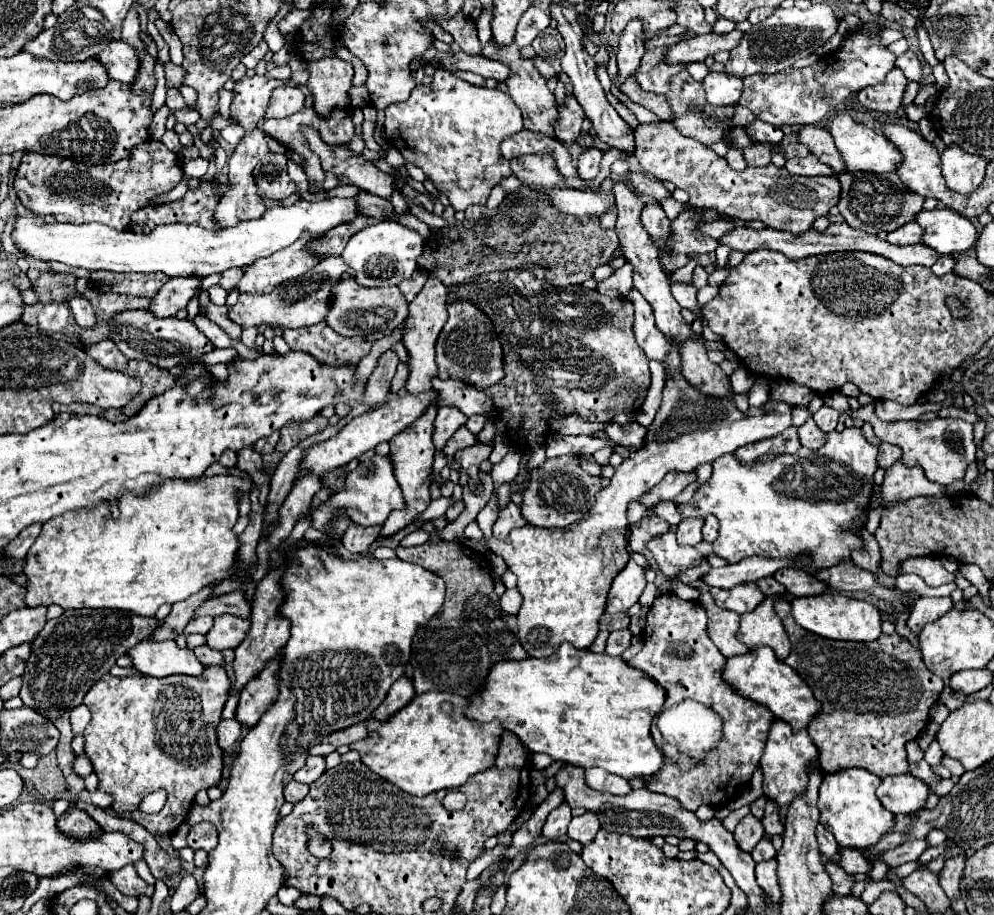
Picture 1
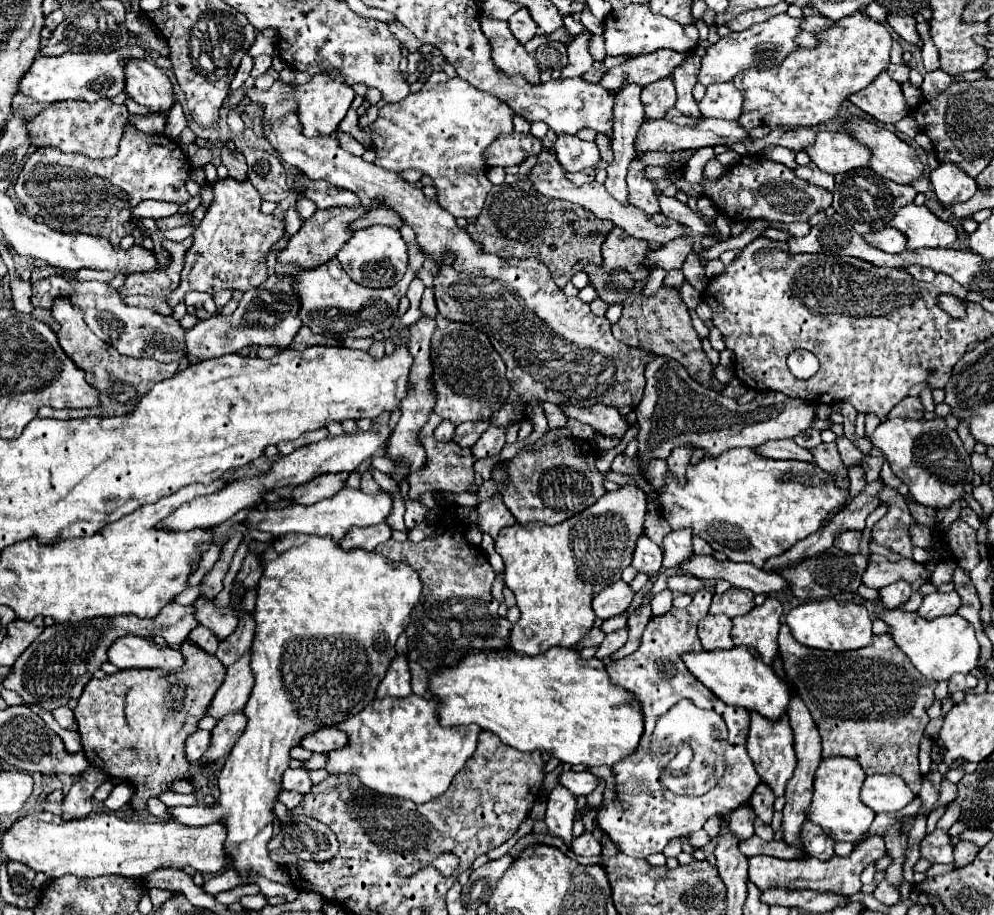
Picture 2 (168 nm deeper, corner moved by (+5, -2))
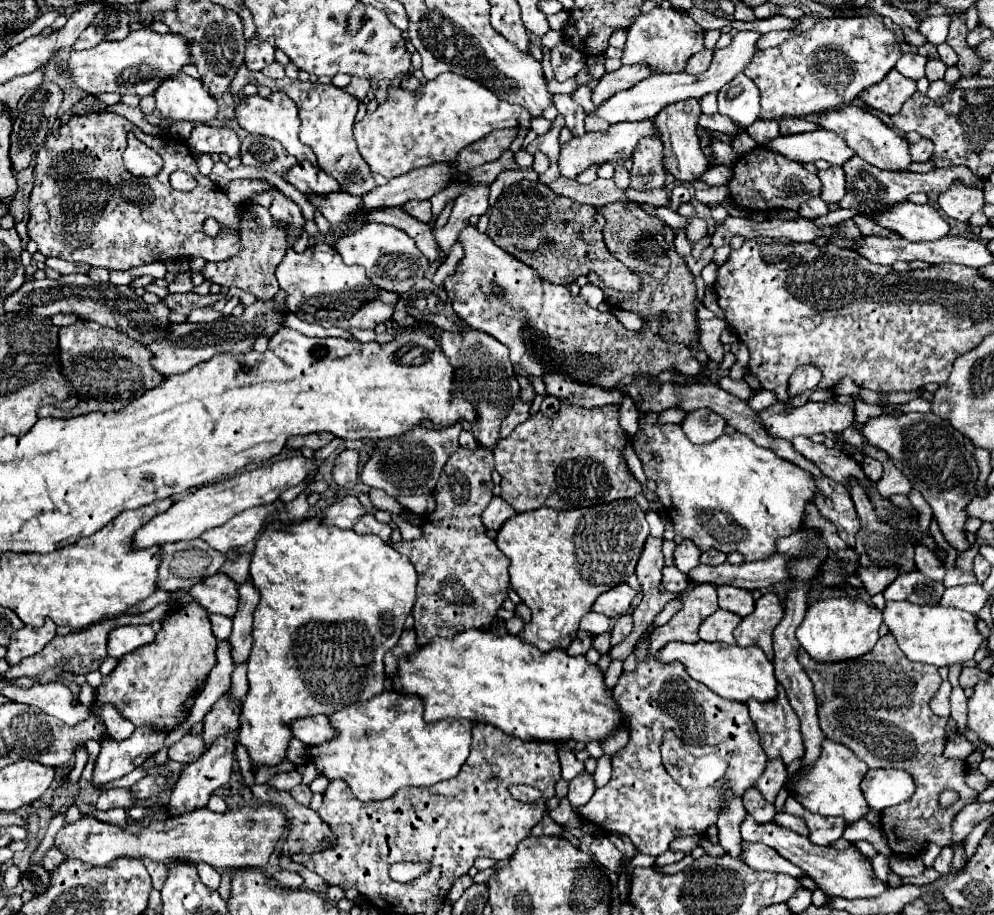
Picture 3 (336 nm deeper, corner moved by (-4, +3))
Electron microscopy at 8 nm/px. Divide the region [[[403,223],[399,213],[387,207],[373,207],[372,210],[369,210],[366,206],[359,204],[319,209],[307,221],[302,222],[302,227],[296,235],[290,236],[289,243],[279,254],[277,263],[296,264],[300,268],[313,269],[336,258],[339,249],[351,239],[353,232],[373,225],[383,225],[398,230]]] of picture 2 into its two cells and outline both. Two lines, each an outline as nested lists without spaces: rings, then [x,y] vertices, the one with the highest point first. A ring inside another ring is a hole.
[[[364,205],[334,207],[330,209],[319,209],[314,215],[302,222],[302,227],[296,235],[290,236],[289,243],[278,256],[278,264],[296,264],[300,268],[313,269],[318,265],[323,265],[330,259],[336,258],[339,249],[343,247],[353,232],[350,225],[356,219],[364,217],[369,208]]]
[[[373,207],[372,210],[364,215],[364,217],[353,221],[350,228],[355,232],[359,229],[364,229],[373,225],[383,225],[398,230],[403,223],[403,219],[401,219],[399,213],[395,212],[394,209],[387,207]]]

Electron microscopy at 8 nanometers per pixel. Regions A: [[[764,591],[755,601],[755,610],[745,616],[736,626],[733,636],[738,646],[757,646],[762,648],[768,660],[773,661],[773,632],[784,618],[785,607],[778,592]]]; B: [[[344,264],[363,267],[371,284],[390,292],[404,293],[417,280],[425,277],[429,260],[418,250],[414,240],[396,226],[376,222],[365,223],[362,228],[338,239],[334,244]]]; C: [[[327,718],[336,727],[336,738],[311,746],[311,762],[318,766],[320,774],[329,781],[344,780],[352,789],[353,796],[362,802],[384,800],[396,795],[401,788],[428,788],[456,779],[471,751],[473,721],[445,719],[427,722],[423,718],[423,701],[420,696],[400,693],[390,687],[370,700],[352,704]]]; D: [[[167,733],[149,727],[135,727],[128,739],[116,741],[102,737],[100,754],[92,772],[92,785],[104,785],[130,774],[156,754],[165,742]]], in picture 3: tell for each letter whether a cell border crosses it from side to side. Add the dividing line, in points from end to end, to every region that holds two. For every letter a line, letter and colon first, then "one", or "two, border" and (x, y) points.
A: one
B: one
C: one
D: one

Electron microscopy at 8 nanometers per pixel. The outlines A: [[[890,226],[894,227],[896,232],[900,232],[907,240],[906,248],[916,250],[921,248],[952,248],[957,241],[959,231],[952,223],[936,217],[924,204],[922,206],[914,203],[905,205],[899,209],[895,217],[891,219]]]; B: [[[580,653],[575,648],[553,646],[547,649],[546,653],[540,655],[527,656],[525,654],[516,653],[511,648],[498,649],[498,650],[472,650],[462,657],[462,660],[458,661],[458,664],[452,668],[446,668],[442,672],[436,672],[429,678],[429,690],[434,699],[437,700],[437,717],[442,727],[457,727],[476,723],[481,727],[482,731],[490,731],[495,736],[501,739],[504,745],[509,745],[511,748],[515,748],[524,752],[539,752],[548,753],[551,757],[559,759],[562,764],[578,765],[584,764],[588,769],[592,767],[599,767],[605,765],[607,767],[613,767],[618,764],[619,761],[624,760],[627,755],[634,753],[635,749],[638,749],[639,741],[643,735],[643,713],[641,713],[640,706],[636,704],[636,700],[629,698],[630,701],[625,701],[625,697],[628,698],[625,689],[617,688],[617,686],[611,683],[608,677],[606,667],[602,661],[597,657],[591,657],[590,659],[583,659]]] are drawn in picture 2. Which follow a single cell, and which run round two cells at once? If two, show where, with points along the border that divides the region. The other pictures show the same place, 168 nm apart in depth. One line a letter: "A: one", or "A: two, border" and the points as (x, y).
A: one
B: one

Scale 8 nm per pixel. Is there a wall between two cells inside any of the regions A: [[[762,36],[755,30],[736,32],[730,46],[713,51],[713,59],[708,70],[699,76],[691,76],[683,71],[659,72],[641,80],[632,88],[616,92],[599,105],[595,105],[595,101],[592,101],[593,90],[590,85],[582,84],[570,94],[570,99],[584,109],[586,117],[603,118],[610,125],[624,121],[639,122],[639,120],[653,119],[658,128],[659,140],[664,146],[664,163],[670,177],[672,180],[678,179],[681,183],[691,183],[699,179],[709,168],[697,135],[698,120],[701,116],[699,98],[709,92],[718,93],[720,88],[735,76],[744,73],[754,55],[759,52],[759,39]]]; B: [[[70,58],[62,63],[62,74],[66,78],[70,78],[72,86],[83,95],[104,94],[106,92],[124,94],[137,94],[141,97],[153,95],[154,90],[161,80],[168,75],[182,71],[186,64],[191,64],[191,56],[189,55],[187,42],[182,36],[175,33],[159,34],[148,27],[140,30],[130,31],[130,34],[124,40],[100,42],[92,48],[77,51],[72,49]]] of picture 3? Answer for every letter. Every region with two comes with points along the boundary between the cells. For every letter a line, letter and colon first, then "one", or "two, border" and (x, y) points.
A: two, border (698, 99), (687, 97), (668, 103), (653, 118)
B: one

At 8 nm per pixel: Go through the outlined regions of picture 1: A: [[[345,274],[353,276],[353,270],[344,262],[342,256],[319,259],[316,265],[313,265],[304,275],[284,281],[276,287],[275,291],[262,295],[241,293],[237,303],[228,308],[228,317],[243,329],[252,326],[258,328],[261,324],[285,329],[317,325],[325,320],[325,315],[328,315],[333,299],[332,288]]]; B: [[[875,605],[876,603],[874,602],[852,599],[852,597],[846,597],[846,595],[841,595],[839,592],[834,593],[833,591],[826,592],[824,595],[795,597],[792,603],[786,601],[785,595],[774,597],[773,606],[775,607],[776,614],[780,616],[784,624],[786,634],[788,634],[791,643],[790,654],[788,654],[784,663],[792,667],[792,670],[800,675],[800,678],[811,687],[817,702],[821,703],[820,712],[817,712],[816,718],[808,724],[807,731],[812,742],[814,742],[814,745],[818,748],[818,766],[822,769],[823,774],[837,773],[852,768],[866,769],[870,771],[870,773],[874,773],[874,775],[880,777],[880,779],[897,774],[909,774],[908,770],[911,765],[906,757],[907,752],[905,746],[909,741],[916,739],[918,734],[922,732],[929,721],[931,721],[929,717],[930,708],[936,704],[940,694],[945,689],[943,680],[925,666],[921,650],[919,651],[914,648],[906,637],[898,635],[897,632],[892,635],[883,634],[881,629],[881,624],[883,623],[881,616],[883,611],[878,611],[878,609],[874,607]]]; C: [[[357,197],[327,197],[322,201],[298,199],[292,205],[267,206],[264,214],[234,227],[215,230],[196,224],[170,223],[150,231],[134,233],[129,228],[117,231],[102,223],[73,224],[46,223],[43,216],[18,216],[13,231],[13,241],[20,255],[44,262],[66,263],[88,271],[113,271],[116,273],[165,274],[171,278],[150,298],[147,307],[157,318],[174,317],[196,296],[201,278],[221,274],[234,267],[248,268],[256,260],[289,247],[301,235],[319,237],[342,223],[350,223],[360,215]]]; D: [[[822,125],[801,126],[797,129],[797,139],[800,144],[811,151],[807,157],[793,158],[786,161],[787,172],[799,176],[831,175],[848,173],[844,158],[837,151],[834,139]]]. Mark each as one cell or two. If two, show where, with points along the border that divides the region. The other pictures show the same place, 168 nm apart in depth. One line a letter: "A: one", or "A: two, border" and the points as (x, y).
A: one
B: two, border (791, 603), (790, 612), (794, 620), (806, 630), (821, 636), (868, 641), (882, 634)
C: two, border (171, 278), (179, 275), (194, 275), (200, 278)
D: two, border (811, 154), (814, 154), (827, 164), (834, 171), (835, 175)

